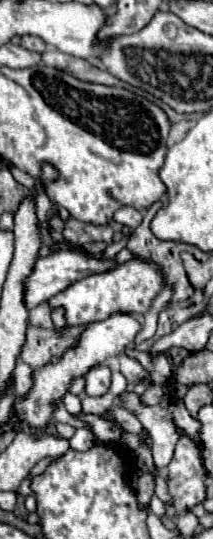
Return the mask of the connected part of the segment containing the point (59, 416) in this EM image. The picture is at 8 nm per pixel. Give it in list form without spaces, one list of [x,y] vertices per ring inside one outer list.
[[[56,401],[55,404],[53,404],[53,420],[55,420],[55,422],[67,422],[67,424],[73,424],[73,426],[77,424],[79,428],[85,426],[83,422],[77,422],[77,420],[75,420],[67,410],[65,410],[62,401]]]

